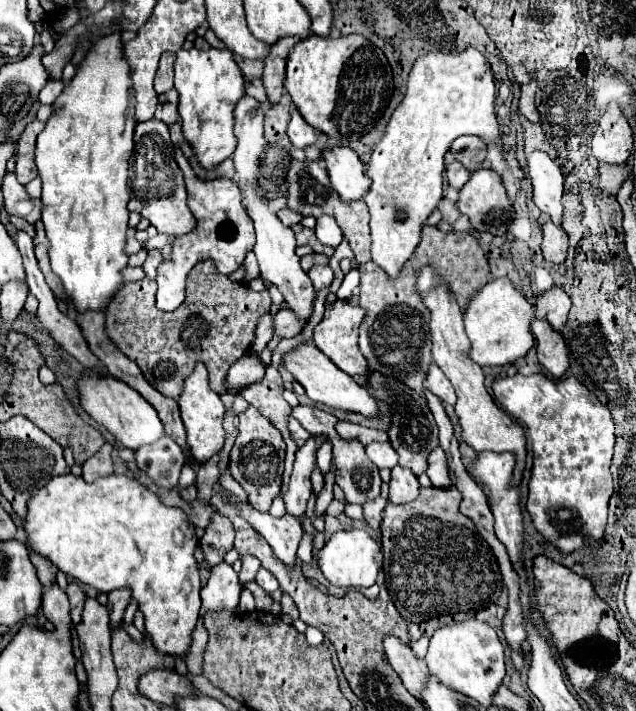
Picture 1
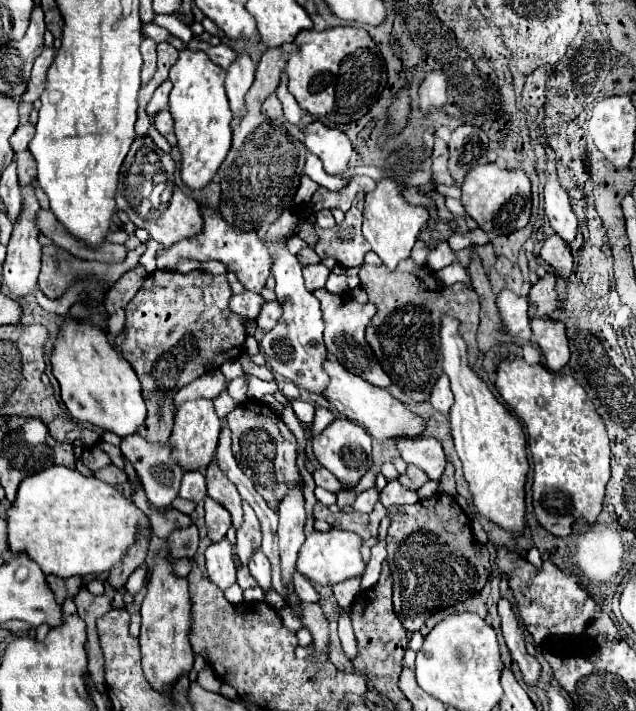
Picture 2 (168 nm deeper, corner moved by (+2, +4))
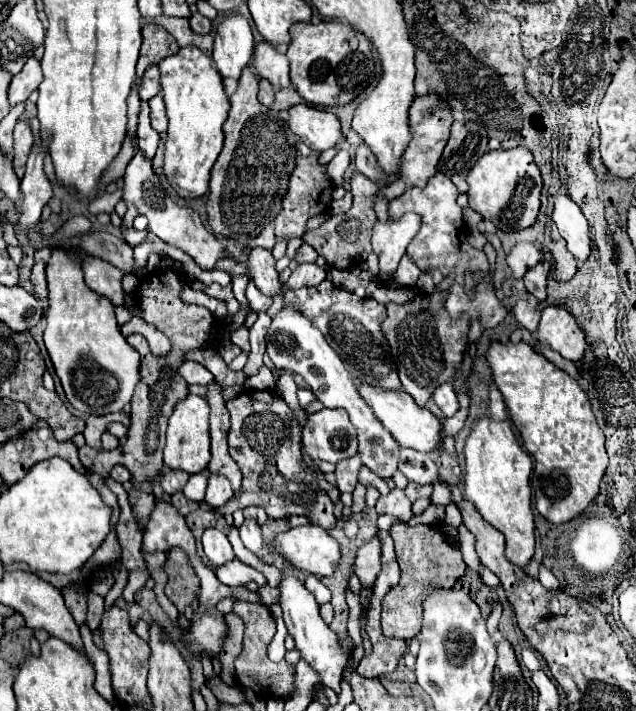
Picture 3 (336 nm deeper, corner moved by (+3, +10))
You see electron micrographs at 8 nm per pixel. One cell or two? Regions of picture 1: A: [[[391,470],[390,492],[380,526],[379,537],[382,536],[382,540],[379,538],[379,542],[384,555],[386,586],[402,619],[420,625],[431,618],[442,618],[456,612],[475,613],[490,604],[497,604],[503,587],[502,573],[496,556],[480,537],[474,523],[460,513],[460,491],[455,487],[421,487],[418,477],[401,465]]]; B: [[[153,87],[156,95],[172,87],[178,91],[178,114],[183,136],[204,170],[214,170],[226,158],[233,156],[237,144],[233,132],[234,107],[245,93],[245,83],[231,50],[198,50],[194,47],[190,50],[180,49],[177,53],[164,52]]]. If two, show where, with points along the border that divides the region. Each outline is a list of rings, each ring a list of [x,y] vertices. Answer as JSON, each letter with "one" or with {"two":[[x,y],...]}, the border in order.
{"A":{"two":[[420,486],[417,496],[406,504],[387,503]]},"B":{"two":[[176,53],[173,63],[173,86]]}}

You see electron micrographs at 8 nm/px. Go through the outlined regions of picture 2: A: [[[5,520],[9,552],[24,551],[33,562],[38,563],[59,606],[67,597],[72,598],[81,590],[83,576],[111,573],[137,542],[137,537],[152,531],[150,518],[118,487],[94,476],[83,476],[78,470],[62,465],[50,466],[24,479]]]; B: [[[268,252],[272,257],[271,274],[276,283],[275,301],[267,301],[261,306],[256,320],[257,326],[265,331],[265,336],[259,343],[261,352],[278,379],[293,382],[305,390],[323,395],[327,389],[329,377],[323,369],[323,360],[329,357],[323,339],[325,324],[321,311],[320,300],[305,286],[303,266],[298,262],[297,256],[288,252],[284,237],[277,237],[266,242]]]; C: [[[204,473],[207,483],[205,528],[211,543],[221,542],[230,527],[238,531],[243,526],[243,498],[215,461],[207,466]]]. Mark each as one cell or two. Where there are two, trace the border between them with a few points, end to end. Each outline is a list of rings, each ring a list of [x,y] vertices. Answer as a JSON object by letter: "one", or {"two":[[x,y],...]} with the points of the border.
{"A":{"two":[[45,574],[54,574],[59,577],[71,575],[79,575],[81,577]]},"B":{"two":[[275,300],[282,312],[275,325],[265,332]]},"C":{"two":[[207,497],[217,501],[230,514],[230,521],[233,526]]}}

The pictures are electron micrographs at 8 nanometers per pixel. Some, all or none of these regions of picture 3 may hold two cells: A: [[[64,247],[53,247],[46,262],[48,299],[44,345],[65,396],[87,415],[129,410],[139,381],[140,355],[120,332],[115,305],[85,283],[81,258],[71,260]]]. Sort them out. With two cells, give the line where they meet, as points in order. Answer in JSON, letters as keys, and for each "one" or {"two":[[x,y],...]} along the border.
{"A":"one"}

